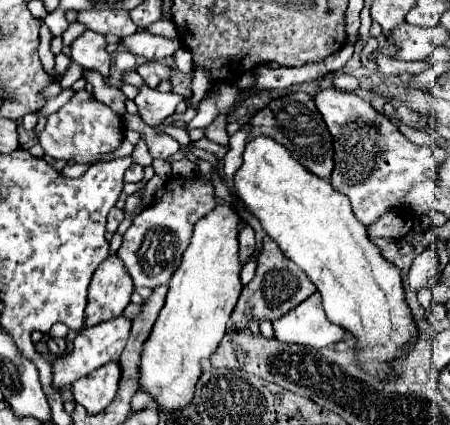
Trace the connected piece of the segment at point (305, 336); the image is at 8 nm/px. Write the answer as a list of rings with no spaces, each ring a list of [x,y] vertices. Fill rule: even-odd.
[[[314,293],[302,305],[274,321],[274,333],[278,341],[310,345],[314,349],[332,347],[346,337],[346,329],[328,321],[320,293]]]

